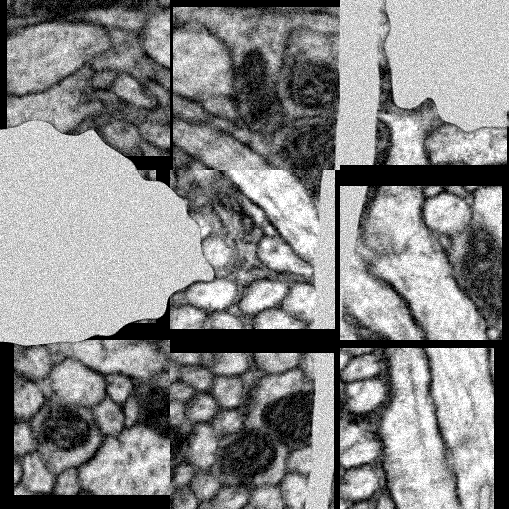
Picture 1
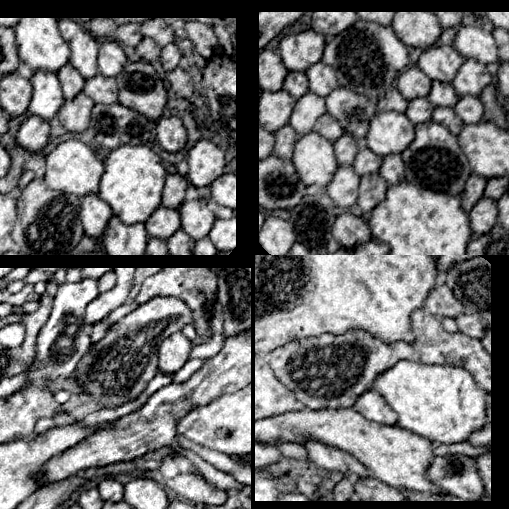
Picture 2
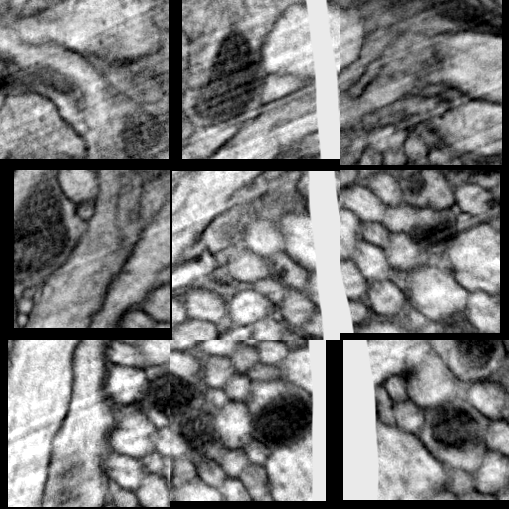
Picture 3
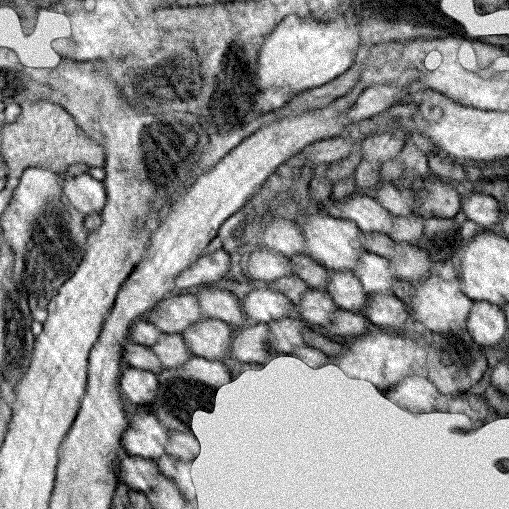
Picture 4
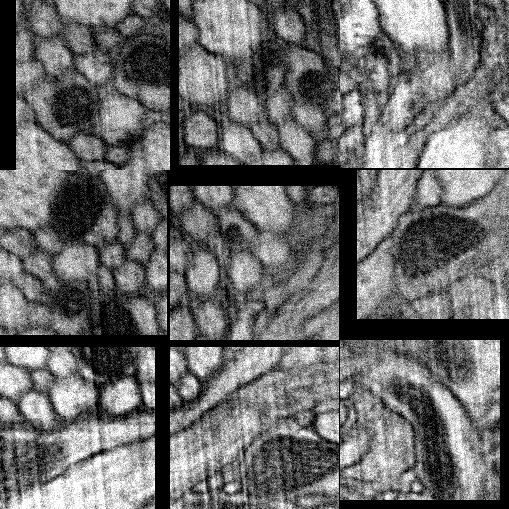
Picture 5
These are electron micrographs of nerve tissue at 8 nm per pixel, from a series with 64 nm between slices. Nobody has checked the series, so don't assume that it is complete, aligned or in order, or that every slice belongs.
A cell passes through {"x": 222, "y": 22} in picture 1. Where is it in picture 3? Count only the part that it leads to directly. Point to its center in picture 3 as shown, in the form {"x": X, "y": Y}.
{"x": 226, "y": 29}

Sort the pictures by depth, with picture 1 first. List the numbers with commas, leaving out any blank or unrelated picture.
1, 4, 3, 5, 2

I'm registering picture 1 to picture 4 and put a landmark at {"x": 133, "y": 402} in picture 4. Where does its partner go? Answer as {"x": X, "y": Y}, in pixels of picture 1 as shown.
{"x": 373, "y": 411}

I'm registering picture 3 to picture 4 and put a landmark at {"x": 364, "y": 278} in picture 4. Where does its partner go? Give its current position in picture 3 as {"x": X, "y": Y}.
{"x": 368, "y": 270}

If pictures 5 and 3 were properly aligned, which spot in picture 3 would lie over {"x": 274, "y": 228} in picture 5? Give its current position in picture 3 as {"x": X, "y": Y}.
{"x": 279, "y": 231}

